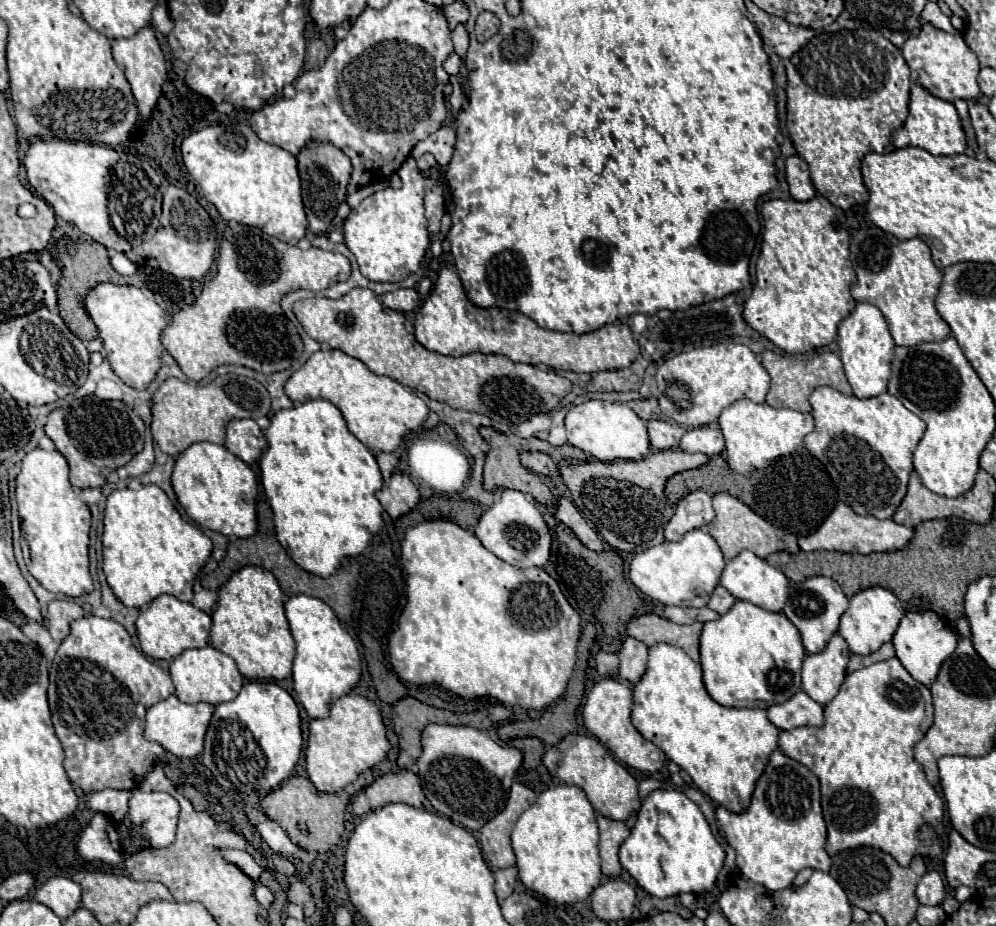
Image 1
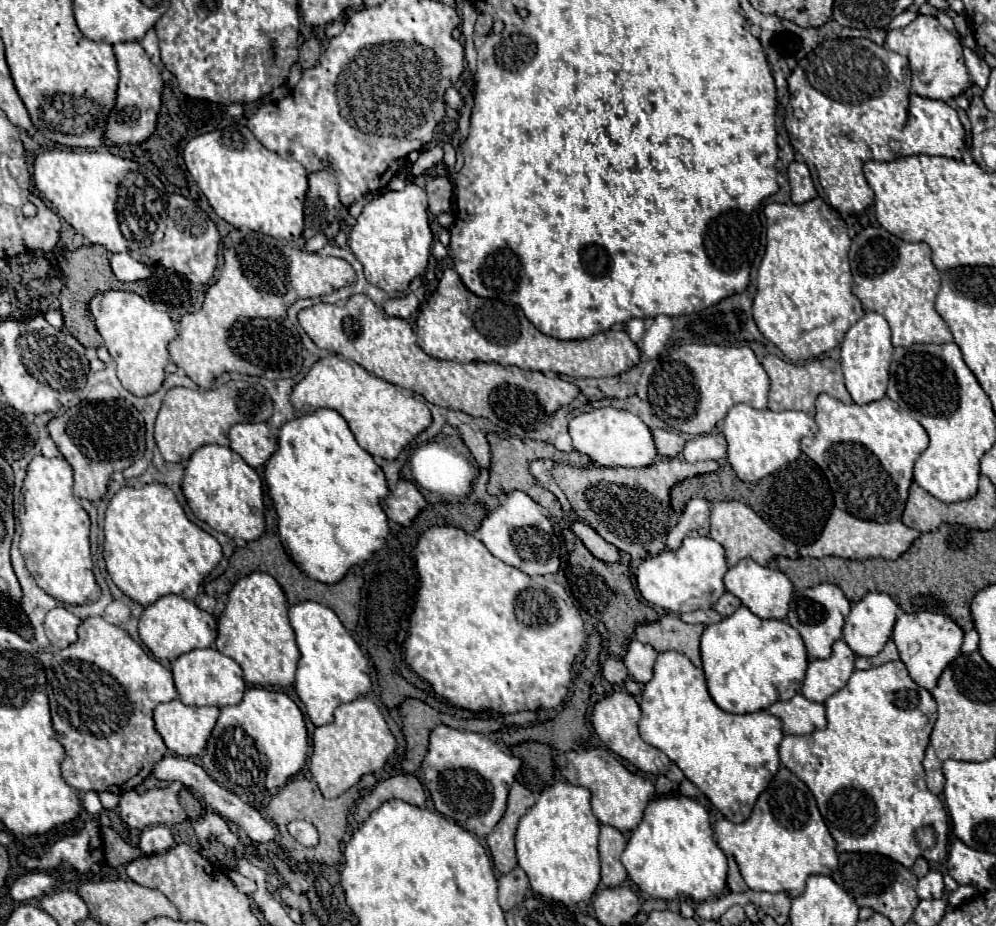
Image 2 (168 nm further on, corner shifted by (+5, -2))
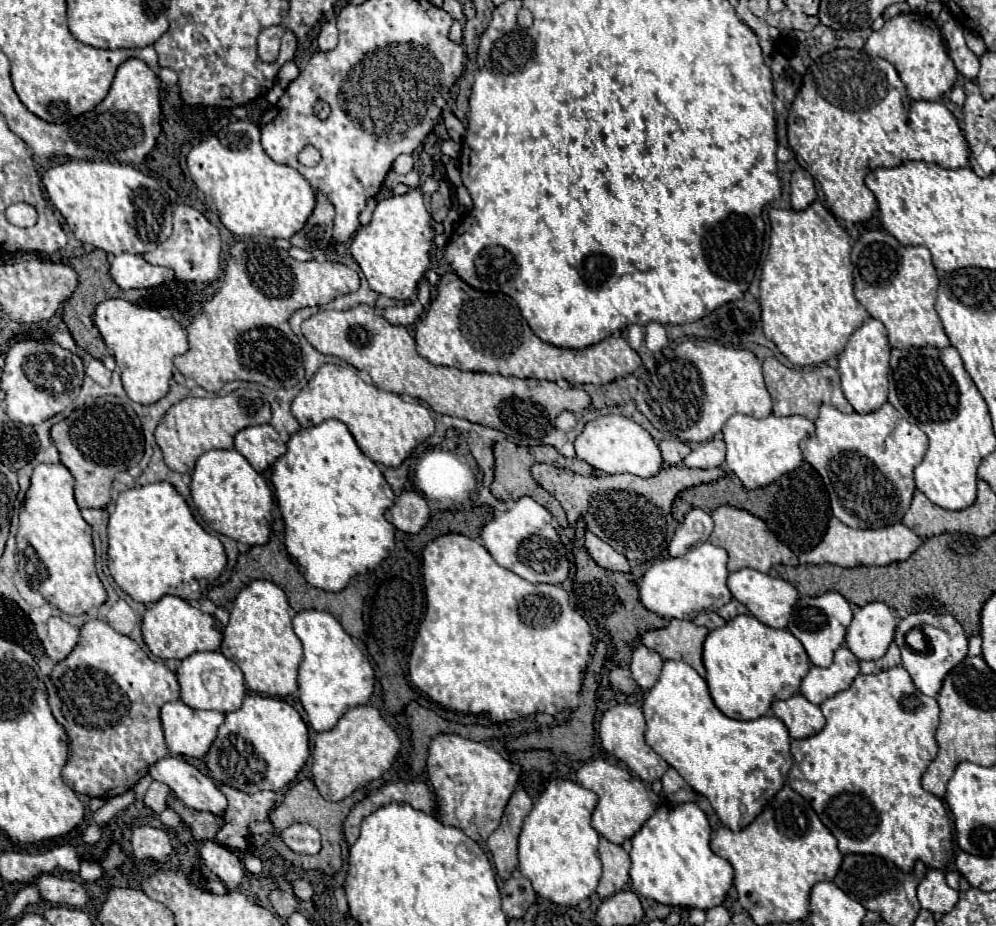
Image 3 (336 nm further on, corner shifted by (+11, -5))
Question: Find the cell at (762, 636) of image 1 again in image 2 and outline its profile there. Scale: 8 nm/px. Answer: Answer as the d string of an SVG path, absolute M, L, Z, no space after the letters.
M740 606L732 616L726 616L722 622L706 626L700 640L700 648L702 648L702 664L710 696L724 712L750 714L766 710L774 702L790 700L802 688L808 656L802 636L786 620L762 620L756 614L752 614L746 606Z

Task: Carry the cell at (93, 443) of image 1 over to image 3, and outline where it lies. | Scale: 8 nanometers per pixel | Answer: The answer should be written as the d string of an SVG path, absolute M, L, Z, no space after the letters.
M102 397L94 407L74 411L64 421L52 425L52 441L62 463L74 477L74 495L80 509L104 509L110 503L110 487L116 473L126 471L142 459L142 425L132 405L120 397Z

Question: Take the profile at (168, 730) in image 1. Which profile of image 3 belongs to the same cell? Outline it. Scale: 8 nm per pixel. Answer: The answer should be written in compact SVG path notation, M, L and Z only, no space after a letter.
M172 701L160 709L160 721L172 753L202 759L224 721L224 713L198 711L182 701Z

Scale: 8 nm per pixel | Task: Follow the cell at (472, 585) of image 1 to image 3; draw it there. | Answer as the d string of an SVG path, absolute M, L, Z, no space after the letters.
M448 533L432 539L424 551L422 551L422 567L424 567L424 589L426 589L426 615L424 621L418 627L418 635L414 639L414 649L410 653L410 663L408 663L408 673L412 683L430 695L436 703L444 705L446 709L460 711L460 713L490 713L490 719L494 723L510 721L516 717L532 715L532 713L548 713L556 715L564 707L576 709L578 699L580 699L580 683L582 683L582 673L586 663L590 661L590 649L592 649L592 635L590 627L584 621L584 617L570 605L568 593L560 585L548 585L548 583L530 583L522 579L520 575L500 567L492 555L486 551L484 545L476 543L474 539L468 539L458 533Z

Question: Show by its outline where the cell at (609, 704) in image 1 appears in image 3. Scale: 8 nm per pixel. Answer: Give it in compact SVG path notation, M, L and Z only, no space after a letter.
M616 703L614 707L610 707L602 719L600 719L600 727L598 727L598 735L602 741L602 747L614 755L616 759L624 761L628 765L630 771L634 771L644 783L654 783L658 781L664 771L668 769L668 763L664 763L664 759L660 755L656 755L644 741L644 715L642 709L632 705L632 703Z

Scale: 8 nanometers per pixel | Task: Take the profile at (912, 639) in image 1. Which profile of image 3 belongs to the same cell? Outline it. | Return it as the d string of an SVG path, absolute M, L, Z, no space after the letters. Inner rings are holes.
M914 613L914 615L908 615L906 619L902 619L896 627L896 635L894 635L894 641L902 653L902 665L904 669L910 673L914 685L928 697L936 697L940 687L942 687L942 681L946 677L946 673L956 667L964 657L966 657L966 651L968 651L968 639L960 627L960 623L952 617L952 615L930 615L930 613ZM914 627L920 627L922 631L924 629L934 629L934 643L930 643L932 639L926 637L926 645L928 649L926 651L914 651L908 643L906 643L906 635L914 629ZM944 635L948 637L948 643L944 643Z

